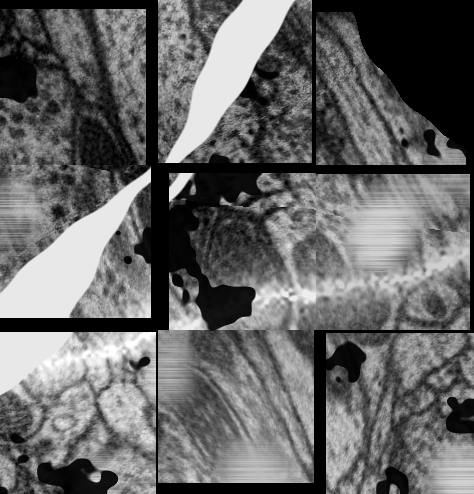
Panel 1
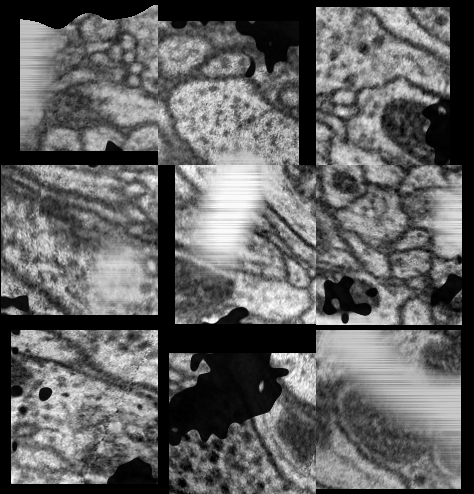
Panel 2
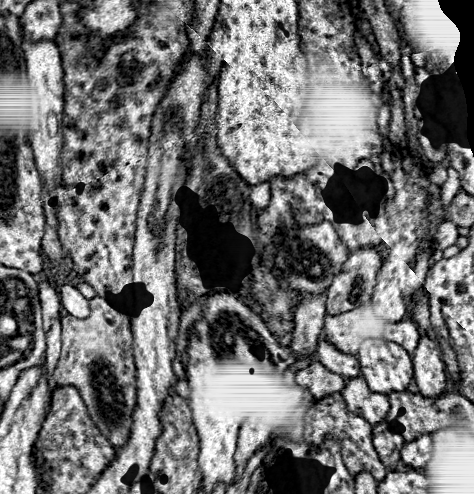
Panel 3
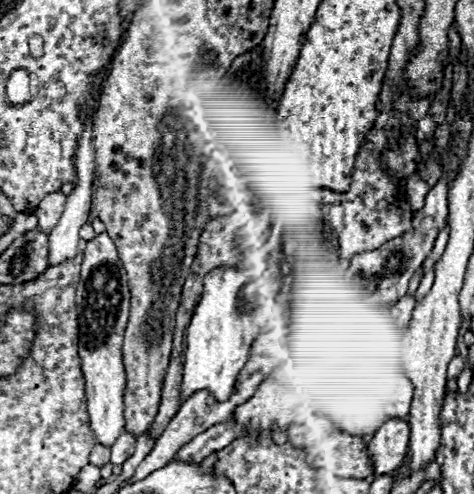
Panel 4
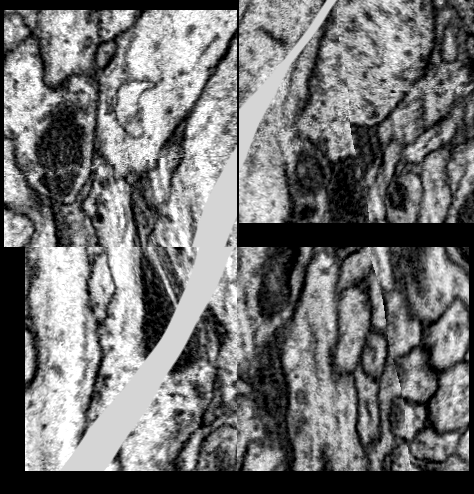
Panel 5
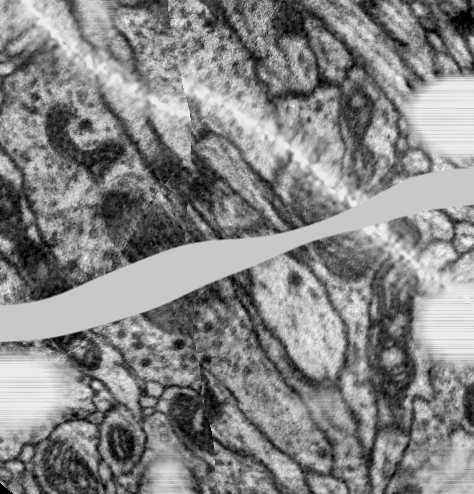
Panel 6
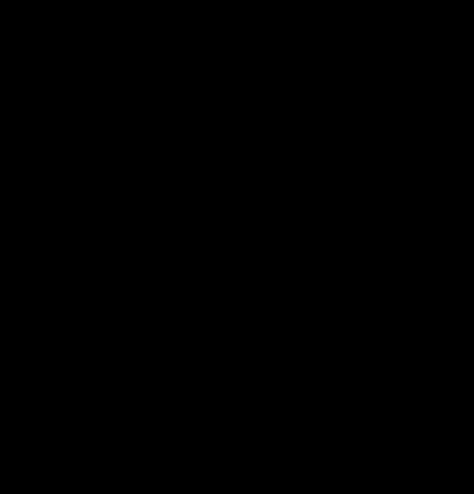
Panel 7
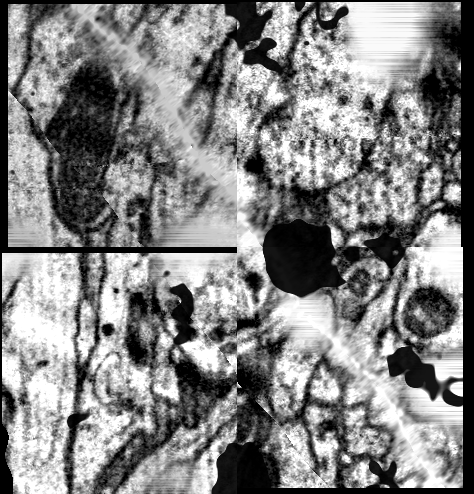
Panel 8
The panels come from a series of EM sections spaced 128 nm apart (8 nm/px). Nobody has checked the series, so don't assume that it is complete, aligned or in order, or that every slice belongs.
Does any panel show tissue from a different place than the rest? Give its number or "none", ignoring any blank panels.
none

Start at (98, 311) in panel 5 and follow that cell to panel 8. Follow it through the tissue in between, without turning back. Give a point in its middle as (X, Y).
(87, 341)

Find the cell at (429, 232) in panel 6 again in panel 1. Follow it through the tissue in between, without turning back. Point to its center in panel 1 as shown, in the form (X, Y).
(439, 301)

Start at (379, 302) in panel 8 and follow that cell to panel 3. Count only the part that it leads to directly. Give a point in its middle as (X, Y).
(347, 332)

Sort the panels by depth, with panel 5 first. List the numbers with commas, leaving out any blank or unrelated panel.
5, 8, 3, 2, 1, 4, 6

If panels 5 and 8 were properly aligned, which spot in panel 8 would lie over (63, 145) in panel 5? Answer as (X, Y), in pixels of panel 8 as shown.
(76, 136)

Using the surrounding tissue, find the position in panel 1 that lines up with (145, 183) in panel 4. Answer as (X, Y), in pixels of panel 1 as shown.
(121, 299)

